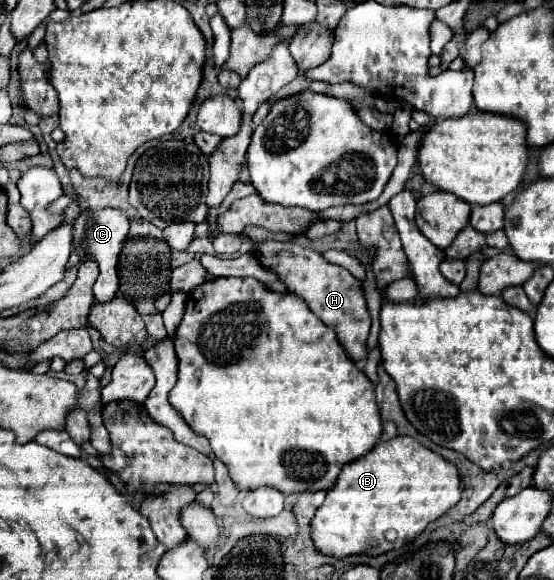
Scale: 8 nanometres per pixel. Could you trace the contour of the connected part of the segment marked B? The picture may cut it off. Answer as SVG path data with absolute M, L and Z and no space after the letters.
M399 435L389 441L379 441L371 453L343 467L339 481L327 493L325 503L317 509L311 521L311 537L321 553L333 555L337 559L343 559L347 555L357 555L357 553L365 553L365 555L386 553L391 549L403 547L405 543L421 535L421 531L431 521L435 521L437 517L447 513L455 503L459 503L461 493L463 489L461 489L459 469L451 461L423 447L417 439L409 435Z

